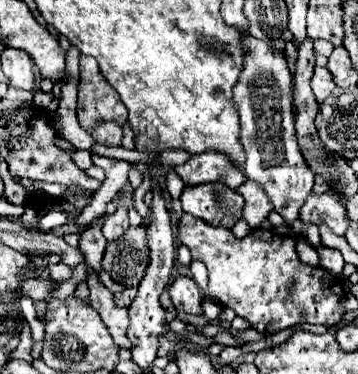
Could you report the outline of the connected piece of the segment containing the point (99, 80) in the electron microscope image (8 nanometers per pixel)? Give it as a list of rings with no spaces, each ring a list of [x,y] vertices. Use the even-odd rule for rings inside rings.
[[[80,56],[80,92],[78,122],[84,130],[92,130],[100,120],[126,124],[128,110],[120,102],[116,90],[102,78],[98,62],[92,56]]]

